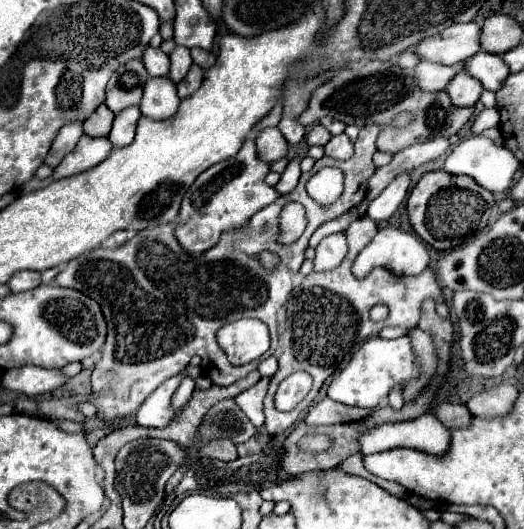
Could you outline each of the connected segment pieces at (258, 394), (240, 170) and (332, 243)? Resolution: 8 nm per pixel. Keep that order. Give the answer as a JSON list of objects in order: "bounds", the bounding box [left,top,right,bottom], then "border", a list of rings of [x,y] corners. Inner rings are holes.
[{"bounds":[234,379,268,428],"border":[[[260,379],[260,383],[256,383],[254,387],[250,387],[248,391],[240,393],[234,399],[238,403],[238,407],[246,413],[246,417],[257,428],[261,427],[265,421],[262,399],[266,395],[266,389],[268,389],[268,379]]]},{"bounds":[176,137,278,253],"border":[[[248,137],[236,157],[220,161],[200,173],[182,201],[180,223],[176,225],[178,243],[190,253],[202,253],[214,247],[222,233],[242,229],[256,211],[278,199],[276,189],[264,183],[268,171],[268,163],[256,157],[254,139]]]},{"bounds":[314,233,346,271],"border":[[[344,233],[328,235],[316,247],[314,269],[316,271],[334,269],[334,267],[338,267],[342,263],[344,255],[346,255],[346,237],[344,237]]]}]

